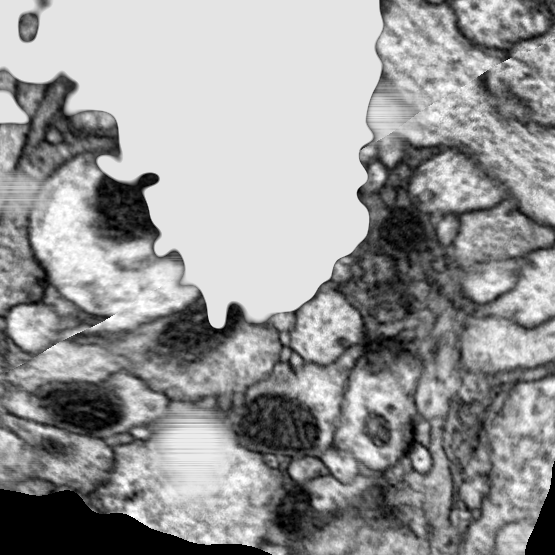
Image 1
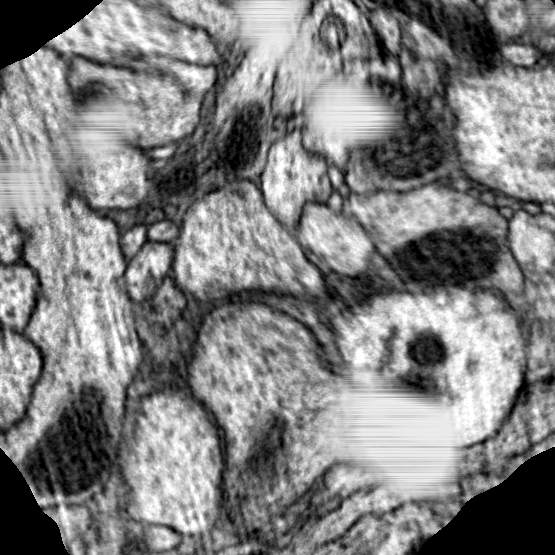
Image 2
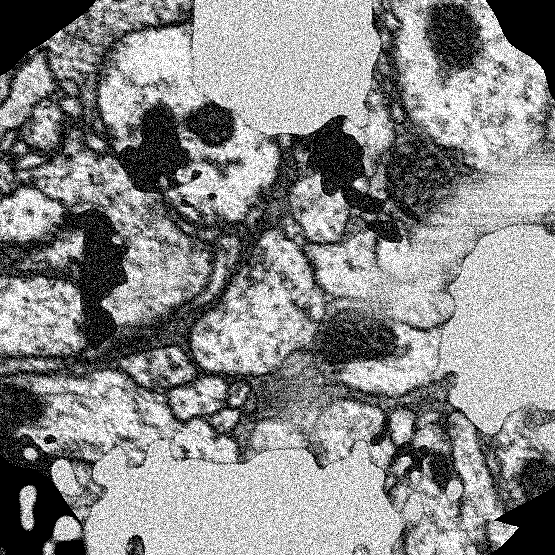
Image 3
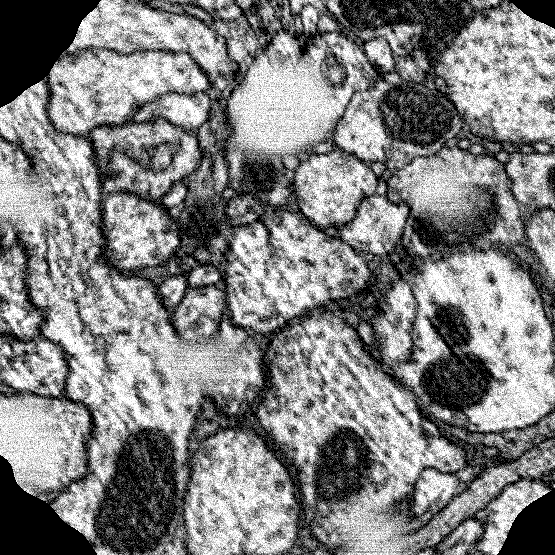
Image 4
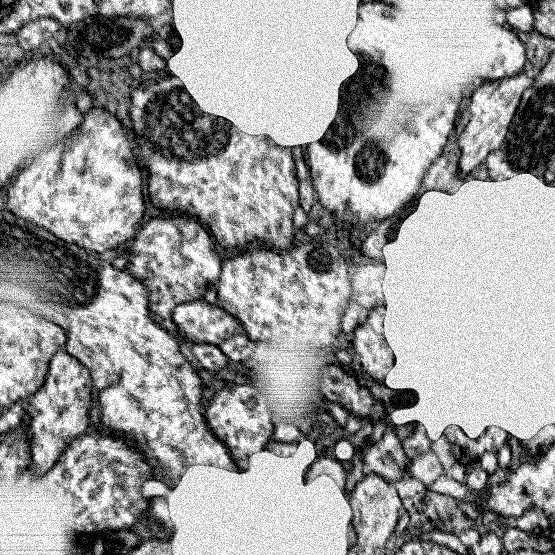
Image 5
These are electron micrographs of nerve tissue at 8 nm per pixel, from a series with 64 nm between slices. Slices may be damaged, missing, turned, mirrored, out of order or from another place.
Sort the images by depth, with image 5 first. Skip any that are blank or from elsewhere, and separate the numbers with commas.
5, 1, 4, 2, 3

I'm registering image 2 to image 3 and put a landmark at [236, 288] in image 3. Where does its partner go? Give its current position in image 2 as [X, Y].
[256, 277]

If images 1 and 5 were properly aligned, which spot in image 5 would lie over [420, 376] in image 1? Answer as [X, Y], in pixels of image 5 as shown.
[413, 452]

